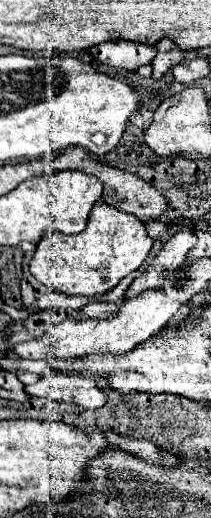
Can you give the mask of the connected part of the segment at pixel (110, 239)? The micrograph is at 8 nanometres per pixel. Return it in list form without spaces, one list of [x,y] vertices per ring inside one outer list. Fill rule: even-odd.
[[[95,204],[89,214],[87,228],[77,236],[61,232],[49,232],[37,244],[37,252],[31,260],[31,274],[45,286],[67,296],[97,296],[105,294],[127,274],[135,272],[145,258],[153,240],[147,234],[145,224],[127,212],[111,208],[109,204]]]

